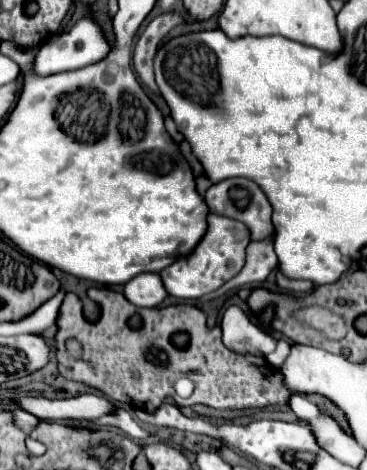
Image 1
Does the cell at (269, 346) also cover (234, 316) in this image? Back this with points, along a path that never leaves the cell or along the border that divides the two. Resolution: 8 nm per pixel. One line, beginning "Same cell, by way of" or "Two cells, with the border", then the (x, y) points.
Same cell, by way of (250, 333)

